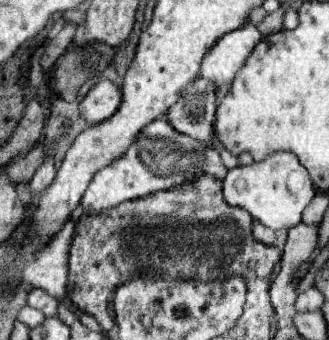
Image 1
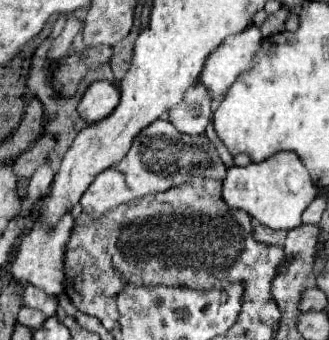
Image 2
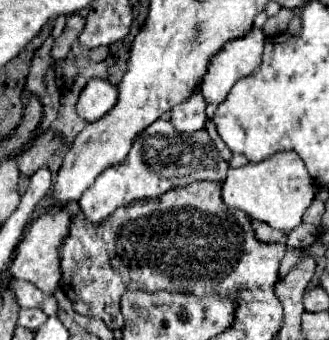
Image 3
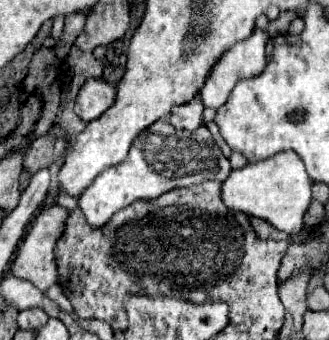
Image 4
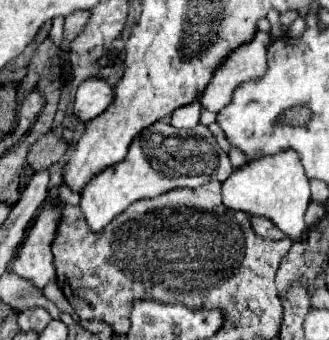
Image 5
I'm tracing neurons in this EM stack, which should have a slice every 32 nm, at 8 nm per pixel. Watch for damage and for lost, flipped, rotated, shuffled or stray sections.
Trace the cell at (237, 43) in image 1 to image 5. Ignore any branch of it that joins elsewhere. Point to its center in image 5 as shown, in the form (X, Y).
(248, 63)

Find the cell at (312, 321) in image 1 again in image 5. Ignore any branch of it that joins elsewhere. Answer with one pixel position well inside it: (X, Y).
(321, 326)

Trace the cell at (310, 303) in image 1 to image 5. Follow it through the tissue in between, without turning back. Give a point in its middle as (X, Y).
(322, 298)

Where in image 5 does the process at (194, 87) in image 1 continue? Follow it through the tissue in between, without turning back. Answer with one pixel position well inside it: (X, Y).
(186, 118)

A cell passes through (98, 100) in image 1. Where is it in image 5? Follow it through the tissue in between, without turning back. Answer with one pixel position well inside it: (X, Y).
(95, 95)

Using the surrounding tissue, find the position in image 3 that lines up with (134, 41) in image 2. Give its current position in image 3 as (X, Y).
(134, 41)

